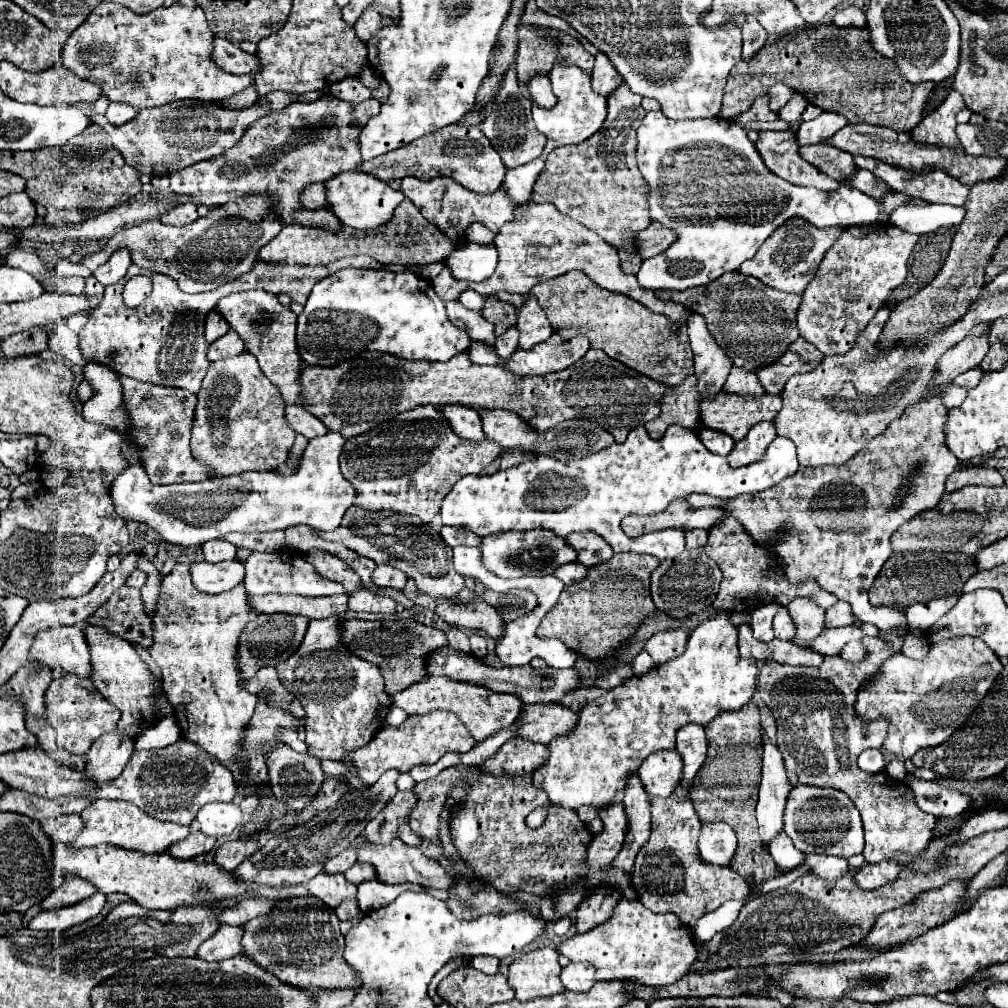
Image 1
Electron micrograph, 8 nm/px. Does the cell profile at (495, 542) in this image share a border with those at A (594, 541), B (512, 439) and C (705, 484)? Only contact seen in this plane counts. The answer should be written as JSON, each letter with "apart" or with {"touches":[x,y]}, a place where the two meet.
{"A":{"touches":[571,547]},"B":"apart","C":{"touches":[525,530]}}

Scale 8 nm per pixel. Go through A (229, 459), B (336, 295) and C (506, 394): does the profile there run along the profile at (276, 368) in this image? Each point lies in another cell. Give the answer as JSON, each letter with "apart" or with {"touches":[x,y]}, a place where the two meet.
{"A":{"touches":[266,375]},"B":{"touches":[296,342]},"C":{"touches":[300,384]}}

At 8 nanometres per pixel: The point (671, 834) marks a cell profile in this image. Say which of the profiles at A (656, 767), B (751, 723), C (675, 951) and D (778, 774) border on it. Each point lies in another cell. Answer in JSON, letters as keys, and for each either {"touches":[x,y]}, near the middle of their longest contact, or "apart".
{"A":{"touches":[663,797]},"B":{"touches":[694,808]},"C":{"touches":[664,912]},"D":"apart"}

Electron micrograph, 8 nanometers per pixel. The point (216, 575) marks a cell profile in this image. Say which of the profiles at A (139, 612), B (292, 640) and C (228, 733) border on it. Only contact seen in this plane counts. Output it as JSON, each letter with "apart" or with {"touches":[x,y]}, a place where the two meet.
{"A":"apart","B":"apart","C":{"touches":[203,591]}}

